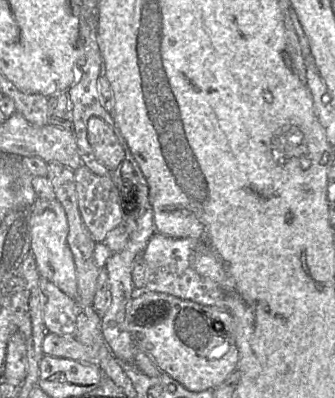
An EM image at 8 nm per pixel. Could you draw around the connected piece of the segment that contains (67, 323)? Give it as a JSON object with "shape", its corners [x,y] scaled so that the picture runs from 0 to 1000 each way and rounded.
{"shape":[[[119,696],[116,719],[137,746],[128,804],[137,837],[224,844],[230,766],[158,711]]]}

